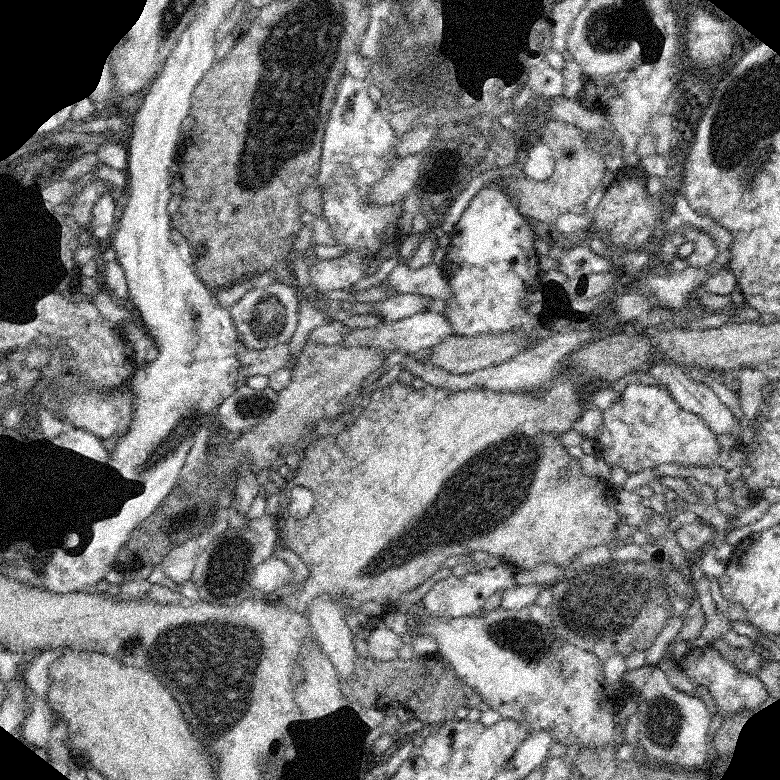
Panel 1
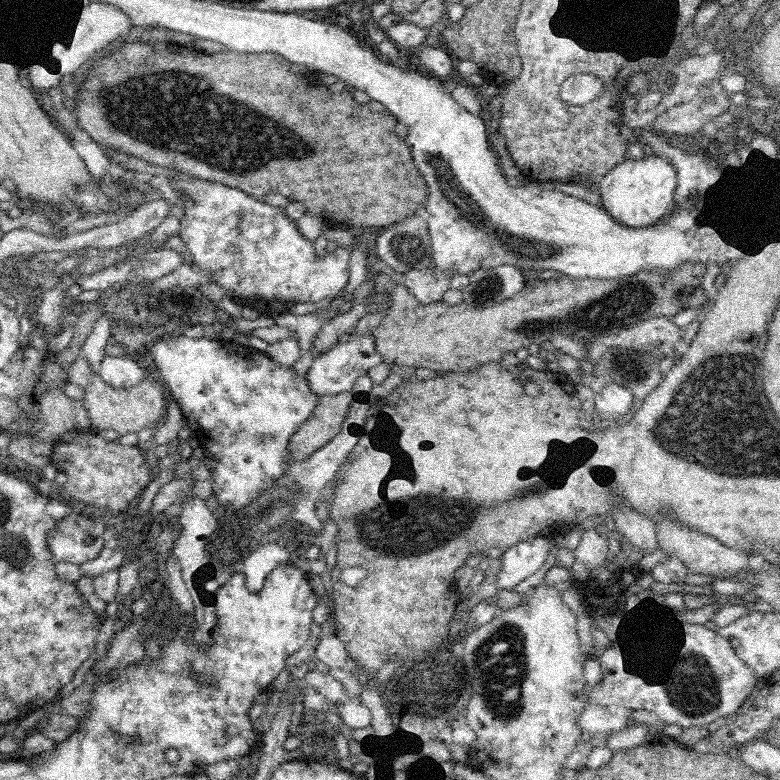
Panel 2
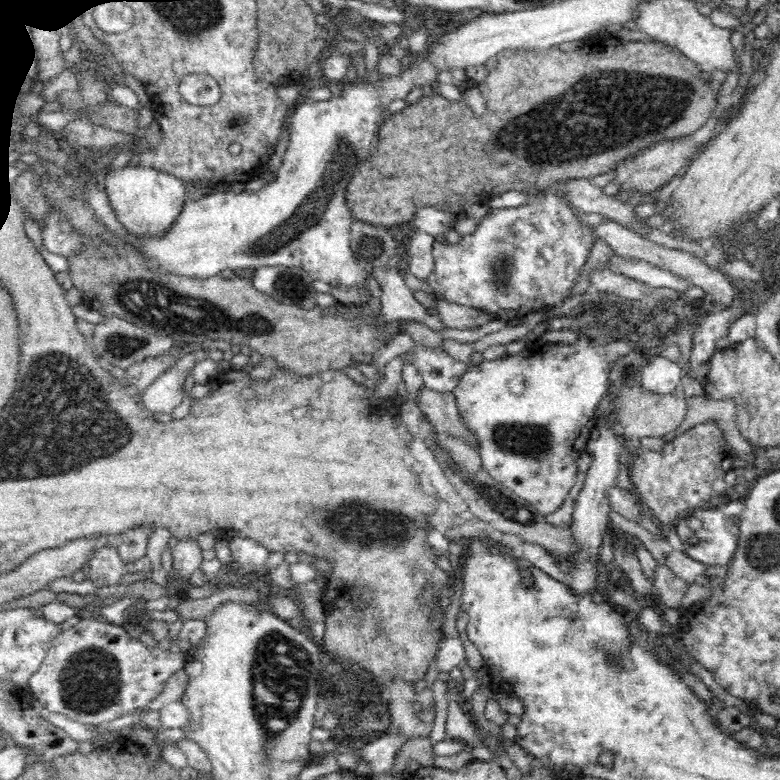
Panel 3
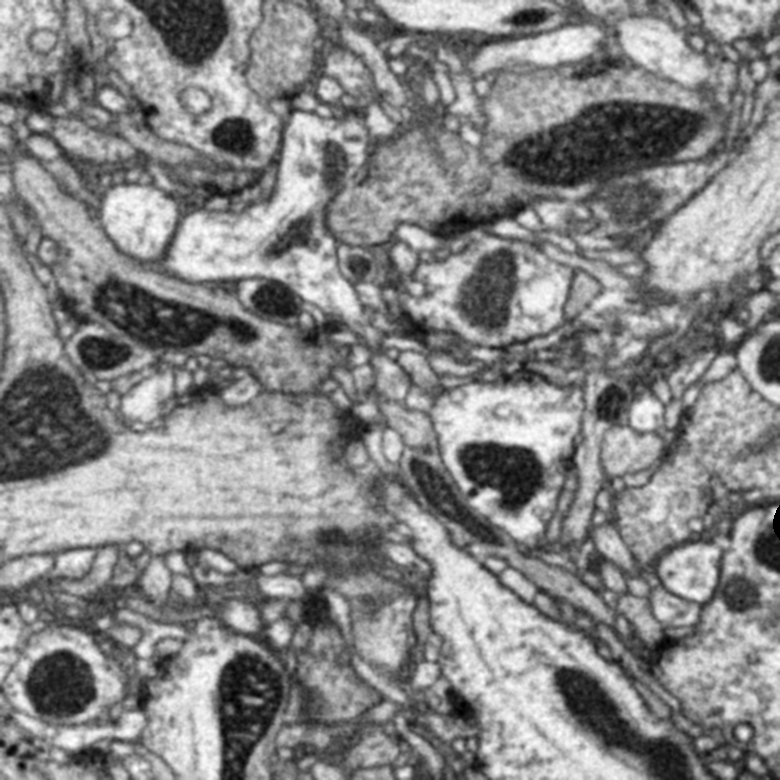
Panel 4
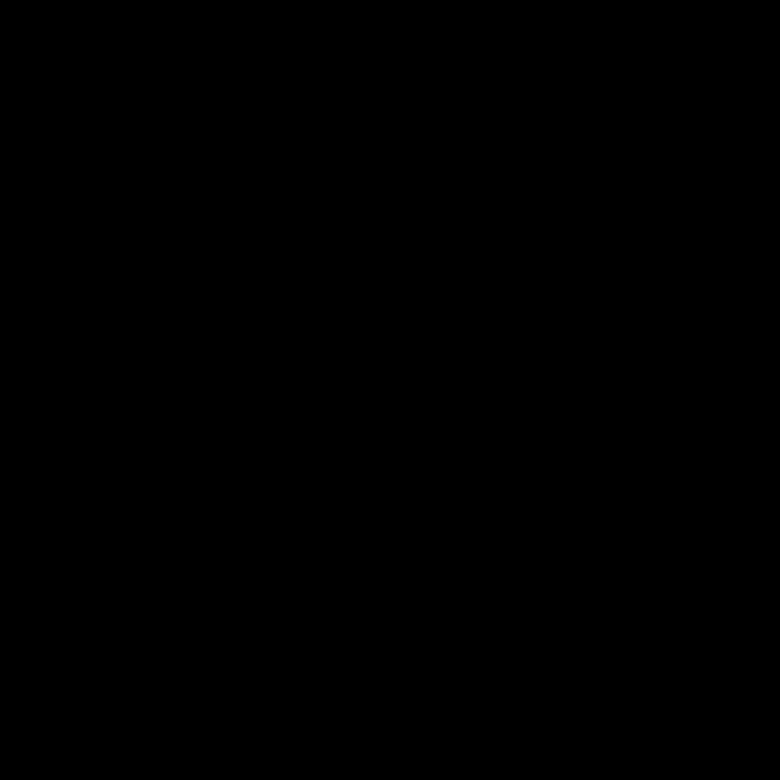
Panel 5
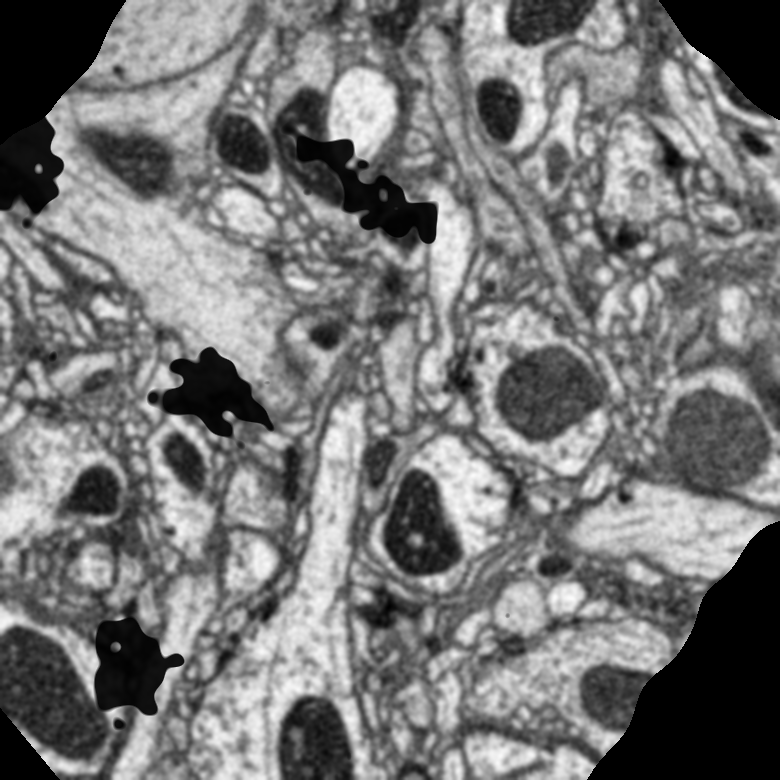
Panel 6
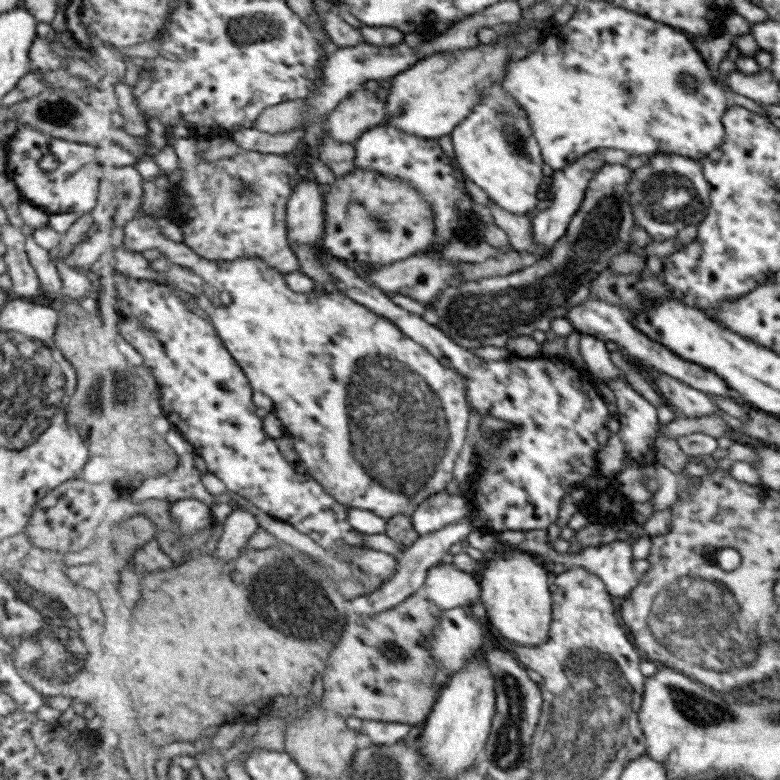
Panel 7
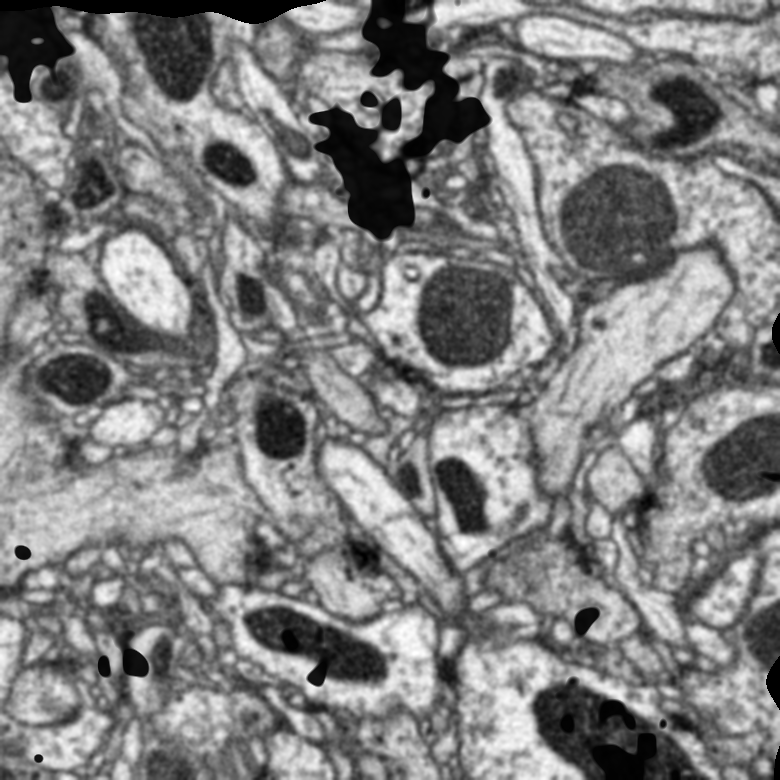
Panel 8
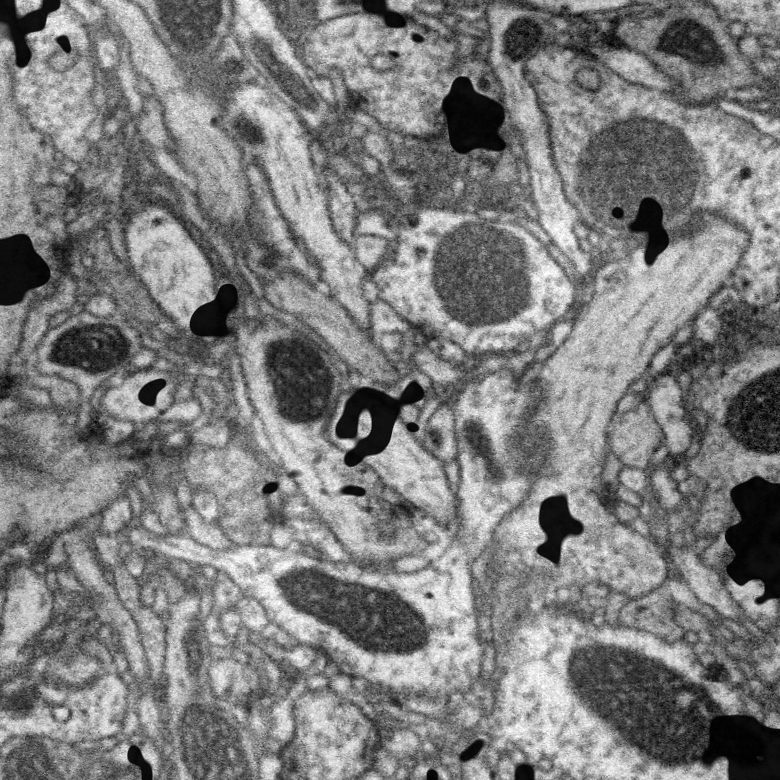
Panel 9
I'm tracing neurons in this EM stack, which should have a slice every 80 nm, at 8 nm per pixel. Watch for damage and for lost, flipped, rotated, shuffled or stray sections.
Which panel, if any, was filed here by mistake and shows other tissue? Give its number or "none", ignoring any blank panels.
7

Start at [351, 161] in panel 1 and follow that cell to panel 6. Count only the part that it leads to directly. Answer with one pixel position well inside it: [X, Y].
[539, 395]

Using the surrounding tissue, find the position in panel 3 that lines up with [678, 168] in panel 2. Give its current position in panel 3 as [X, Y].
[101, 168]

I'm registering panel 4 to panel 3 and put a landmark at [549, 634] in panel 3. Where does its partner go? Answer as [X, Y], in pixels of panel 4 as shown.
[519, 661]

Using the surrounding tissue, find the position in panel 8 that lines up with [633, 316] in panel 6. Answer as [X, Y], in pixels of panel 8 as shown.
[470, 199]

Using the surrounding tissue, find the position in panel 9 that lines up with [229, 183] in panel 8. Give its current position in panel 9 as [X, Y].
[246, 148]

